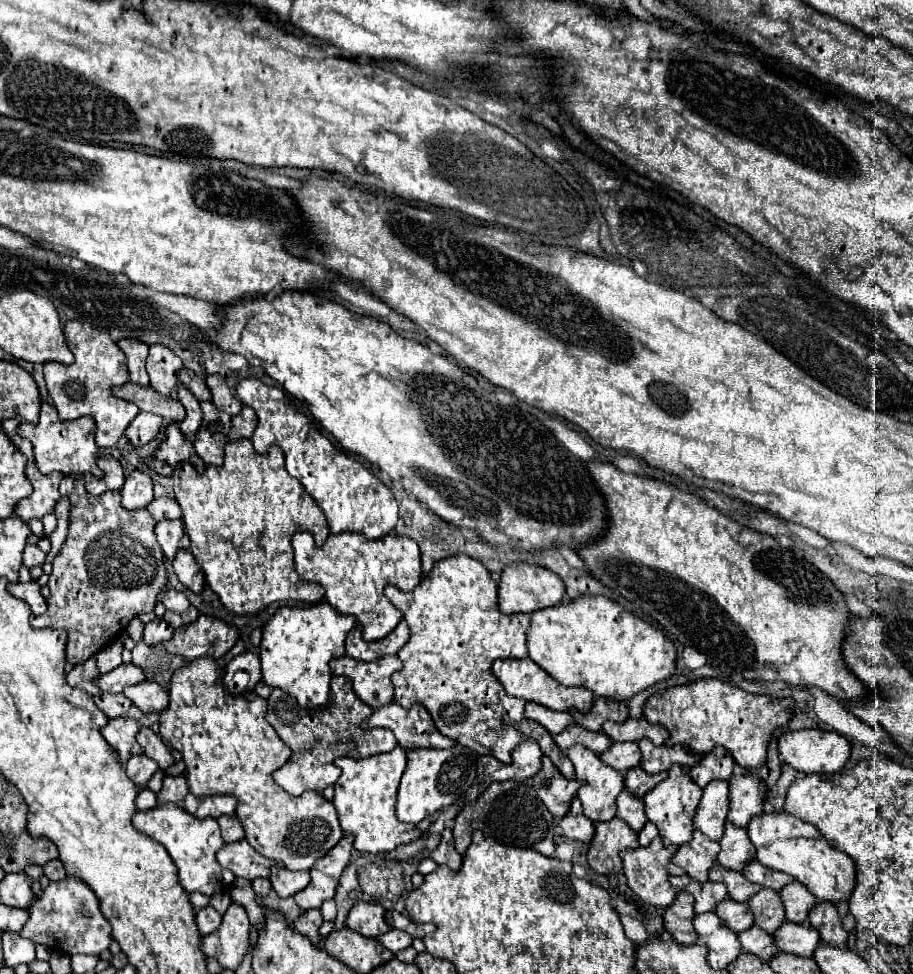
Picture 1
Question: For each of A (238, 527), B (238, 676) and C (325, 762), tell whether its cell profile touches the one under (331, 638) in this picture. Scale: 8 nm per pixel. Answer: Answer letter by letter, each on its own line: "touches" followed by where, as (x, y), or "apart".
A: touches (308, 603)
B: touches (260, 665)
C: touches (297, 700)

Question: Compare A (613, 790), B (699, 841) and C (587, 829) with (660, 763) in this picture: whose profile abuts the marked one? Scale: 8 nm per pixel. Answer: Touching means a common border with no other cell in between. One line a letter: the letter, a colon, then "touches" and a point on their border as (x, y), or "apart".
A: apart
B: apart
C: apart

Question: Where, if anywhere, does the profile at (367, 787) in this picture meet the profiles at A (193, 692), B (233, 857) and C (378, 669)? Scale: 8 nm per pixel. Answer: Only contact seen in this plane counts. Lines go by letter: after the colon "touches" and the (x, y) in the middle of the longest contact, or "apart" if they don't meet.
A: touches (337, 818)
B: apart
C: apart

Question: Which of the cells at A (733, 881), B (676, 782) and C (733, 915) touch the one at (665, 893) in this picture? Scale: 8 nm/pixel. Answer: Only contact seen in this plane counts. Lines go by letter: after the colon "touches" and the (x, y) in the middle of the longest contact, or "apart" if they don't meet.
A: apart
B: touches (665, 844)
C: apart

